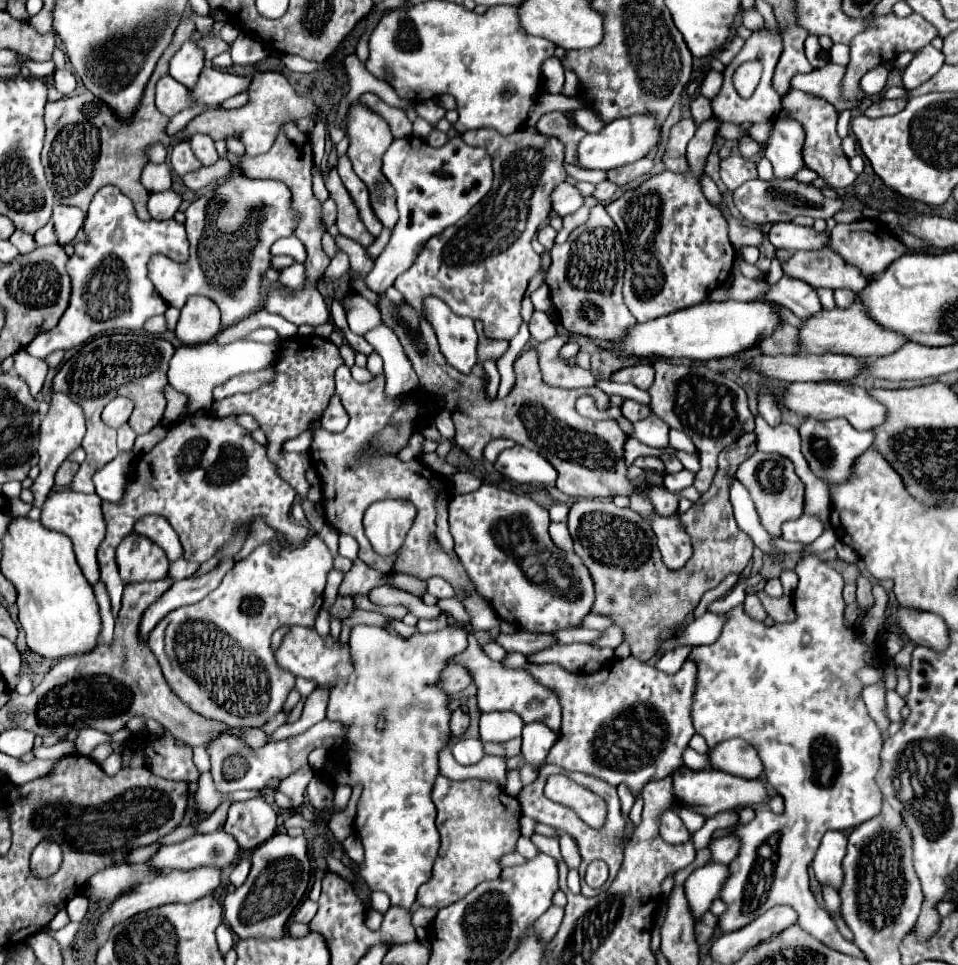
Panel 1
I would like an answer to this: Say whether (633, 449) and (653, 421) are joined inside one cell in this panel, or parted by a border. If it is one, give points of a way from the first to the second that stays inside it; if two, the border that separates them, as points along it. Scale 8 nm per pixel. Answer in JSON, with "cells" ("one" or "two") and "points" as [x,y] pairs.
{"cells":"two","points":[[630,436],[639,440],[639,442],[648,444],[649,446],[655,448],[670,447]]}

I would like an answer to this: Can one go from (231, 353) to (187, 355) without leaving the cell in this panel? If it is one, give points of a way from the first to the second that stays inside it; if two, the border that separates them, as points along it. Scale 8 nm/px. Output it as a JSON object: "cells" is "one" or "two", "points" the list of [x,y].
{"cells":"one","points":[[209,360]]}

